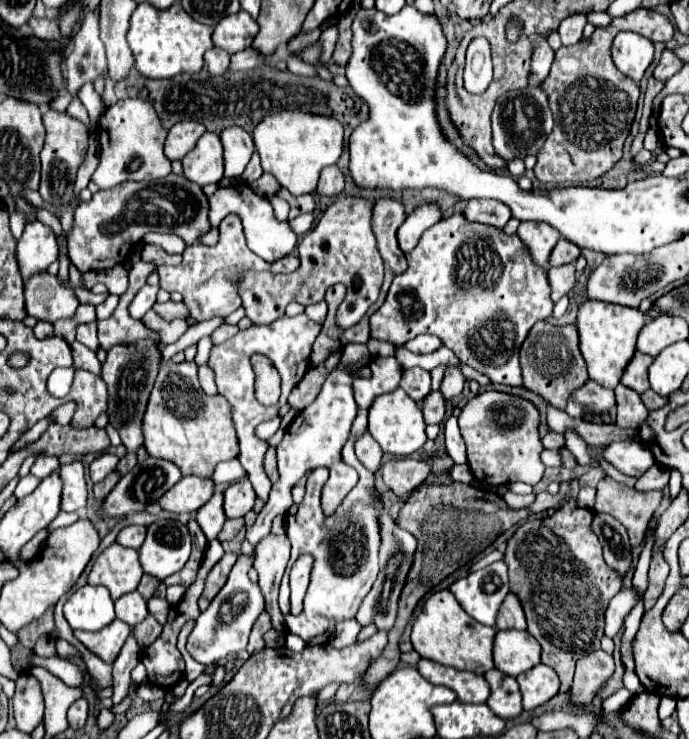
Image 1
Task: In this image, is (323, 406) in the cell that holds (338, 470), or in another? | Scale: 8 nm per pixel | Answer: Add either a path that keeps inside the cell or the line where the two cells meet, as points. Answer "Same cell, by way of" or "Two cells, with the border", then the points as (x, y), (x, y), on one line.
Same cell, by way of (334, 444)

